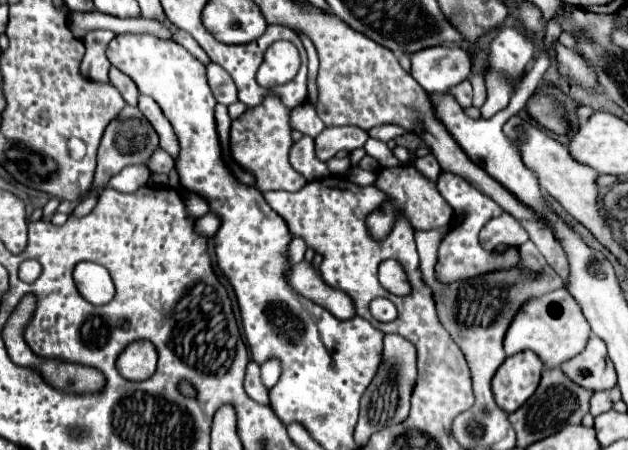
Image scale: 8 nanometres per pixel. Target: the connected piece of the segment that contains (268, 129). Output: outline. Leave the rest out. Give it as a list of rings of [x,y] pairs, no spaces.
[[[265,97],[261,105],[249,107],[231,127],[231,157],[233,161],[255,177],[255,187],[261,193],[267,191],[299,191],[307,181],[289,163],[291,137],[291,109],[287,109],[279,97]]]

